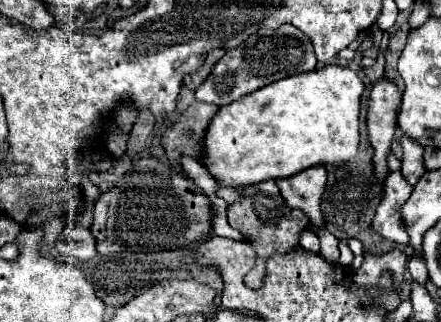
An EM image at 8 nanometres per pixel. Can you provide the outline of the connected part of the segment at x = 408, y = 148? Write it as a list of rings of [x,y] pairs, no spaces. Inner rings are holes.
[[[401,135],[401,147],[403,147],[403,159],[401,159],[401,173],[411,186],[415,186],[419,177],[425,173],[425,163],[423,163],[423,153],[425,147],[415,145],[411,137]]]

